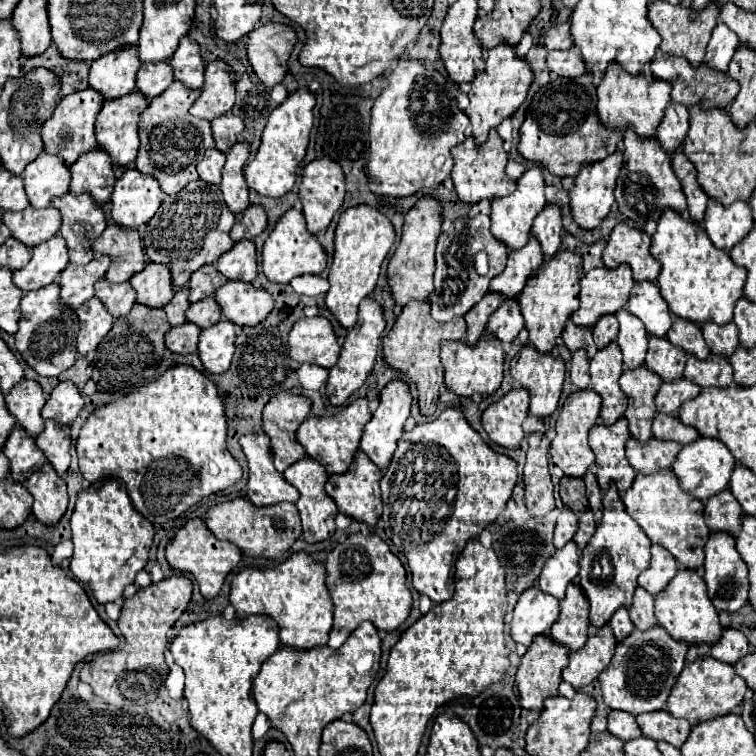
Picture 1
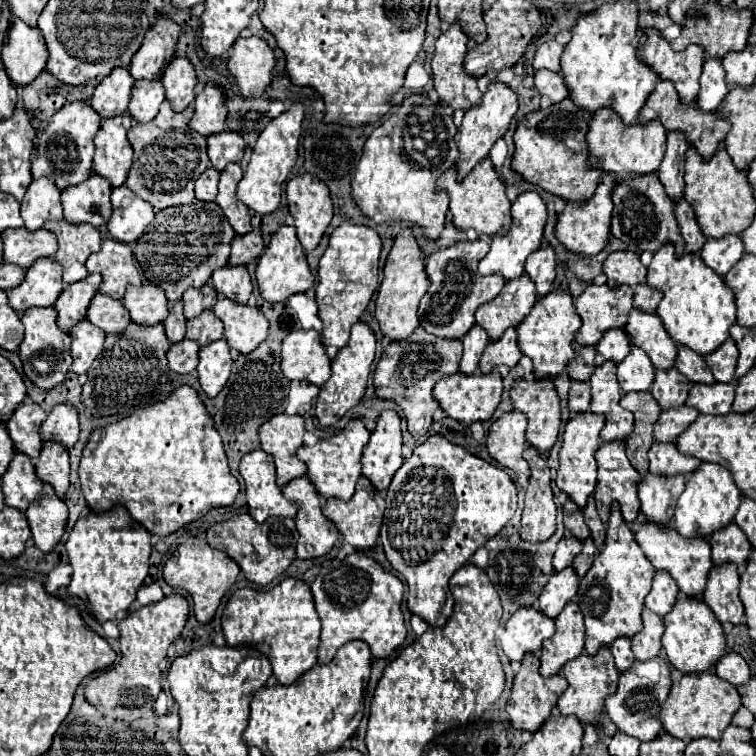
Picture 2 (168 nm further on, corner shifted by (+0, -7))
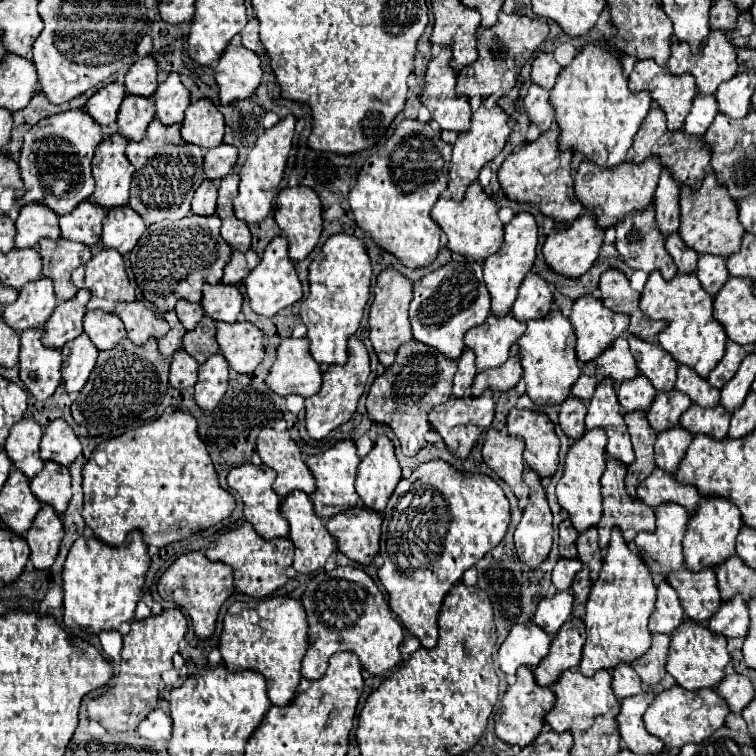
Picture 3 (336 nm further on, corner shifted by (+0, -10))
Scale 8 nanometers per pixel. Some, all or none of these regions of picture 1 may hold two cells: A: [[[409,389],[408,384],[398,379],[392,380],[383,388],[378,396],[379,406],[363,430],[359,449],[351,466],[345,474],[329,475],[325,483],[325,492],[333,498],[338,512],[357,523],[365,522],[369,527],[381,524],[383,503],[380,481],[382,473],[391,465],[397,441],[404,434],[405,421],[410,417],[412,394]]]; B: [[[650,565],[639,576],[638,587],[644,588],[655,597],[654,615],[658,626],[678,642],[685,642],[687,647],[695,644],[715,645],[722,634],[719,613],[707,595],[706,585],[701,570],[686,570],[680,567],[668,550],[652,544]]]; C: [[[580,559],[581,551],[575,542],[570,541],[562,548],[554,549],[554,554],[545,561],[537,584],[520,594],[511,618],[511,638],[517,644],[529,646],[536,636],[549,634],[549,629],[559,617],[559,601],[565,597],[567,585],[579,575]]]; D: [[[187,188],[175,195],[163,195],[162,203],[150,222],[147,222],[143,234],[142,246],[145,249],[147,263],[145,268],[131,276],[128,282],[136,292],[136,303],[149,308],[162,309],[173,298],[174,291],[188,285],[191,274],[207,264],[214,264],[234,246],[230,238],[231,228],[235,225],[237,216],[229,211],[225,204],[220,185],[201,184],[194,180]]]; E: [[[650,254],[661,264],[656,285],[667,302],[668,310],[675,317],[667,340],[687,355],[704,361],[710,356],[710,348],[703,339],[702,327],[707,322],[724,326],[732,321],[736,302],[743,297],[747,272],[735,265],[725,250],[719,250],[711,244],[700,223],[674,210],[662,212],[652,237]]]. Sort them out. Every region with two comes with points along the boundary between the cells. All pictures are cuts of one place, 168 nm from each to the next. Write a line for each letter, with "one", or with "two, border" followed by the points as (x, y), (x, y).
A: two, border (358, 451), (362, 451), (383, 471)
B: two, border (680, 567), (666, 587), (655, 597)
C: two, border (537, 584), (543, 591), (559, 600)
D: two, border (147, 262), (163, 263), (168, 269), (170, 283), (175, 289)
E: two, border (675, 318), (681, 317), (701, 327)

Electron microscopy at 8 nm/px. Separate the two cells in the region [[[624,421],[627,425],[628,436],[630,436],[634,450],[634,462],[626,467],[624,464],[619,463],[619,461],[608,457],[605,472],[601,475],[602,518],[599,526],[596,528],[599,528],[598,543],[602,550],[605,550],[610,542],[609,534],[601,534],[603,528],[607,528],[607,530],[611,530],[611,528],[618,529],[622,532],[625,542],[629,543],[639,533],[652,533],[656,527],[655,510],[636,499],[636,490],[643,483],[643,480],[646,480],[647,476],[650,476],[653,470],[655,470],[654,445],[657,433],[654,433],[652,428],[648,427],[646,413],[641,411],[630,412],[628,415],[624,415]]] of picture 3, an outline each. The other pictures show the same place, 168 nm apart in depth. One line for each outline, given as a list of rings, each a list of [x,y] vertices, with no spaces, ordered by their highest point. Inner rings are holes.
[[[641,411],[624,415],[624,421],[634,450],[634,462],[628,466],[625,475],[625,487],[631,499],[636,499],[637,487],[651,475],[656,467],[654,445],[657,433],[648,427],[646,413]]]
[[[608,457],[605,472],[601,475],[600,495],[602,496],[602,518],[599,522],[599,526],[596,528],[599,528],[598,543],[602,550],[605,550],[610,542],[609,534],[601,534],[603,528],[607,528],[607,530],[611,530],[611,528],[618,529],[622,532],[625,542],[628,543],[631,542],[631,540],[633,541],[641,532],[652,533],[655,531],[655,510],[651,509],[651,507],[648,507],[646,504],[640,503],[638,499],[631,499],[631,496],[627,493],[625,487],[625,475],[627,470],[628,467],[624,466],[624,464]]]

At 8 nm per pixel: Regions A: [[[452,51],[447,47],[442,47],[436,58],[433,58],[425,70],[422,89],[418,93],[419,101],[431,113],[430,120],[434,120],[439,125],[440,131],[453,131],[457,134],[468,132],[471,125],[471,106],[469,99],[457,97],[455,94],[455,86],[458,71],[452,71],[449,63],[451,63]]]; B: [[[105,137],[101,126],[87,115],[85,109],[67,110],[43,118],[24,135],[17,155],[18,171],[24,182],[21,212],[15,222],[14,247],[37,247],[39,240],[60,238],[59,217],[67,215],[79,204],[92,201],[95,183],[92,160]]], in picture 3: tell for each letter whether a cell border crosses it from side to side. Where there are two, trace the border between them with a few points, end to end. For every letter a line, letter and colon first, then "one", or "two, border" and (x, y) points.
A: one
B: two, border (22, 206), (28, 203), (42, 203), (56, 215), (60, 216)

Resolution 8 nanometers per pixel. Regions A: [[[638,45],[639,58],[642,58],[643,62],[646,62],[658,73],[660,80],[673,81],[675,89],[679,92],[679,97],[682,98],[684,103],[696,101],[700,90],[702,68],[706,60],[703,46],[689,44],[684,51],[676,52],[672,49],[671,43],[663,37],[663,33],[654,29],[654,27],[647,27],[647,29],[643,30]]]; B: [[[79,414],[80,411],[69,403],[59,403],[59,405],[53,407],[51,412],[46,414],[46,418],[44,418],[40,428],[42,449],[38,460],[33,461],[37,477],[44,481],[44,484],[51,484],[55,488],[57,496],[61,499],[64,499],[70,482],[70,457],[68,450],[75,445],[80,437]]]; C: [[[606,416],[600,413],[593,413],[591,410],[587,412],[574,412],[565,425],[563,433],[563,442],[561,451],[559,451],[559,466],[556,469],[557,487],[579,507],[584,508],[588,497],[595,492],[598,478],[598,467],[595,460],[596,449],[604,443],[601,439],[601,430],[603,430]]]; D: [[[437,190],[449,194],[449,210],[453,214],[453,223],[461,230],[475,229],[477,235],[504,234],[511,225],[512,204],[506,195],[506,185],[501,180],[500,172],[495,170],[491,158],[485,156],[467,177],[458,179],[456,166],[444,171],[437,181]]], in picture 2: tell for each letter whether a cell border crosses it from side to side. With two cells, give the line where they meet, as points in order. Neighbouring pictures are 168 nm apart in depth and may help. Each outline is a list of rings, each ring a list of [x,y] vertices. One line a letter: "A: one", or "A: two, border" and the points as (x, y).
A: one
B: two, border (42, 440), (54, 440), (63, 444), (68, 449)
C: one
D: one

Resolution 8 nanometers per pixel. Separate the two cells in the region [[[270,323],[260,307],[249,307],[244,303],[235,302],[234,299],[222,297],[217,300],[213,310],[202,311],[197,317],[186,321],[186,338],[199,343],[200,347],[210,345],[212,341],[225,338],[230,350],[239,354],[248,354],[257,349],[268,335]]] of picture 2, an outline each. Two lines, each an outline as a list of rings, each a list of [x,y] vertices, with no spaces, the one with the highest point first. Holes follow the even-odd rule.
[[[220,296],[212,311],[223,322],[224,338],[229,344],[230,350],[236,349],[239,354],[255,351],[268,335],[270,323],[261,312],[260,307],[249,307],[244,303],[235,302],[234,299]]]
[[[211,309],[202,311],[197,317],[186,321],[186,338],[199,343],[200,347],[224,338],[223,322]]]

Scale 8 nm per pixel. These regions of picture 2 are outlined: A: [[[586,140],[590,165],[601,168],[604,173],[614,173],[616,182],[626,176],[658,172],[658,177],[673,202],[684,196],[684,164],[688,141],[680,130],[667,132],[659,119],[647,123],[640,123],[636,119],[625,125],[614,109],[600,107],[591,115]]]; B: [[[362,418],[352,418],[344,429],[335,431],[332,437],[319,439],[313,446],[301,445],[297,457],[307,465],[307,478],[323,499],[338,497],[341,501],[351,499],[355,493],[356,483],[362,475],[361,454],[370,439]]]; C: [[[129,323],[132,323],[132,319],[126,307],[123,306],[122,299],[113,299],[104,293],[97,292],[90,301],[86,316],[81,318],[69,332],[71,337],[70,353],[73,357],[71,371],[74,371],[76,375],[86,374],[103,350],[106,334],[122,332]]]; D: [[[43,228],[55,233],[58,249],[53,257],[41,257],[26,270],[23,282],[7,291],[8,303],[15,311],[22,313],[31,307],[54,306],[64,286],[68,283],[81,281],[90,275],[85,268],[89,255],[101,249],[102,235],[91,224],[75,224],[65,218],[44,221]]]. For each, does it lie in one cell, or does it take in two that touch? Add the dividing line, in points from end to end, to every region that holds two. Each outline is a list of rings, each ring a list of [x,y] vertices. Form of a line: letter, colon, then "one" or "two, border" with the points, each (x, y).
A: two, border (667, 132), (665, 136), (665, 149), (658, 164), (658, 171)
B: one
C: two, border (86, 315), (89, 320), (106, 333)
D: two, border (53, 256), (62, 266), (61, 277), (65, 284)

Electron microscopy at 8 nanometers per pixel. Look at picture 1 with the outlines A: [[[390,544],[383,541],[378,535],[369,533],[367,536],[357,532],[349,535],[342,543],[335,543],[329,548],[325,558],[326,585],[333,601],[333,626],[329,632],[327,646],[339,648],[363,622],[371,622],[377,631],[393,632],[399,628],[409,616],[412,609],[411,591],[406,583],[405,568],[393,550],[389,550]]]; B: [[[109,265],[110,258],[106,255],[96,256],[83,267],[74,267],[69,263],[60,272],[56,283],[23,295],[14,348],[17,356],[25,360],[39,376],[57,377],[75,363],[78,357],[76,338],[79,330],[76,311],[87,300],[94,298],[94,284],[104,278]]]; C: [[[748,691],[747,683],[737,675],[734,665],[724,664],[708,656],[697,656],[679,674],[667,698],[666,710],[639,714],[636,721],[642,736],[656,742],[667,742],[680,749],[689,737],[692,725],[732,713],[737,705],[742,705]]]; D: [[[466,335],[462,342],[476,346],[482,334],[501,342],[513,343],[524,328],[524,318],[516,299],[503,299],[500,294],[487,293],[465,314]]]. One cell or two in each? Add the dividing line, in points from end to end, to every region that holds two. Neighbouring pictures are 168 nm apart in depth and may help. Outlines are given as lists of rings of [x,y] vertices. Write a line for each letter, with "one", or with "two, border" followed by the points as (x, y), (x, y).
A: one
B: two, border (57, 282), (60, 290), (59, 300), (66, 307), (75, 311)
C: two, border (665, 711), (687, 720), (691, 725)
D: two, border (503, 299), (486, 321), (484, 332)

